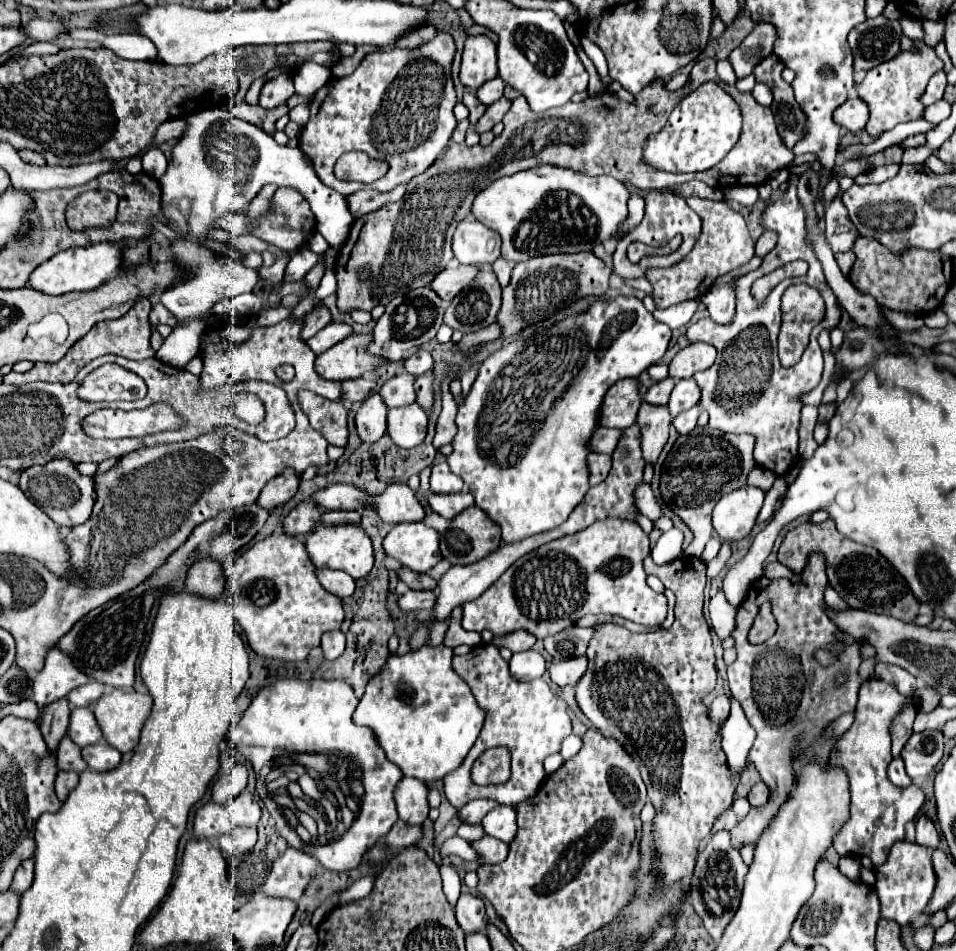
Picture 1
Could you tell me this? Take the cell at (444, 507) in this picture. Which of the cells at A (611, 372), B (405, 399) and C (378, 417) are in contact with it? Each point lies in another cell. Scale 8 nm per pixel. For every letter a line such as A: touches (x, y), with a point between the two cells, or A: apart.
A: touches (471, 495)
B: apart
C: apart

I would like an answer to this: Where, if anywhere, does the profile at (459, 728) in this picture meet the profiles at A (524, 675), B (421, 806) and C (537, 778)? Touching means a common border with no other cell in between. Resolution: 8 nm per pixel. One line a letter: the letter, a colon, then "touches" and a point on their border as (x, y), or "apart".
A: apart
B: touches (417, 779)
C: touches (478, 706)

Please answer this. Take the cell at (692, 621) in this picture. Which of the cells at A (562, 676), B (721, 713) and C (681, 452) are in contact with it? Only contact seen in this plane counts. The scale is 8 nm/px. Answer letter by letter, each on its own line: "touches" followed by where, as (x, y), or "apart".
A: touches (585, 670)
B: touches (710, 719)
C: touches (691, 557)

